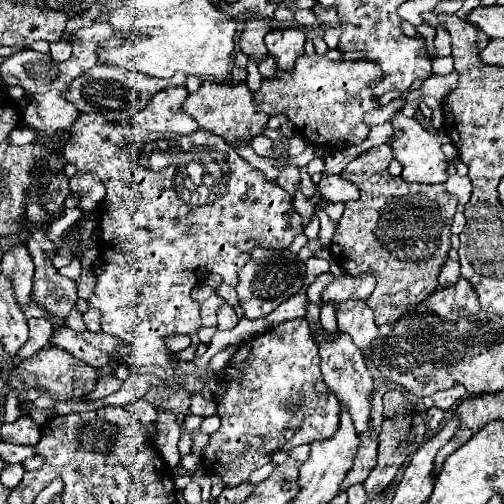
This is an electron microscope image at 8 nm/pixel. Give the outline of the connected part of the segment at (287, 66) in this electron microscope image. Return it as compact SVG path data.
M284 28L272 30L266 34L266 48L268 54L276 60L278 70L292 70L298 56L304 54L306 36L300 28Z

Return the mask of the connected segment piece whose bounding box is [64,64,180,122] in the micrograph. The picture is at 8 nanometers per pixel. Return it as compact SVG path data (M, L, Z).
M96 64L94 68L74 78L68 84L68 90L64 92L64 96L80 112L98 112L108 120L120 122L120 120L130 120L136 112L140 112L150 102L150 98L156 92L164 90L168 84L180 84L180 76L174 76L170 80L160 80L140 72L130 72L128 68L118 68L116 64Z

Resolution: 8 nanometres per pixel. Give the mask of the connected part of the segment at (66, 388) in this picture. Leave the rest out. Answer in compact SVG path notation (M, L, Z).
M46 348L36 352L32 358L22 360L8 376L8 384L16 392L28 392L32 388L42 390L52 402L70 402L74 398L80 398L86 392L92 392L98 380L98 370L84 364L82 360L76 360L68 352L62 352L60 348Z

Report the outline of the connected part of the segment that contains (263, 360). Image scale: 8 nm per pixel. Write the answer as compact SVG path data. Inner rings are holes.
M306 318L282 322L244 342L222 370L226 394L216 402L222 426L204 446L202 464L218 474L226 488L234 488L270 462L278 450L328 440L338 430L338 400L326 388L320 372L318 344L310 336Z

